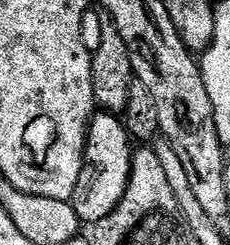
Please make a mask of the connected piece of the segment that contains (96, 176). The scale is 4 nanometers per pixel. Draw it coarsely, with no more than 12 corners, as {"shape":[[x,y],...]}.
{"shape":[[93,113],[70,199],[81,223],[122,204],[134,142],[115,114]]}

